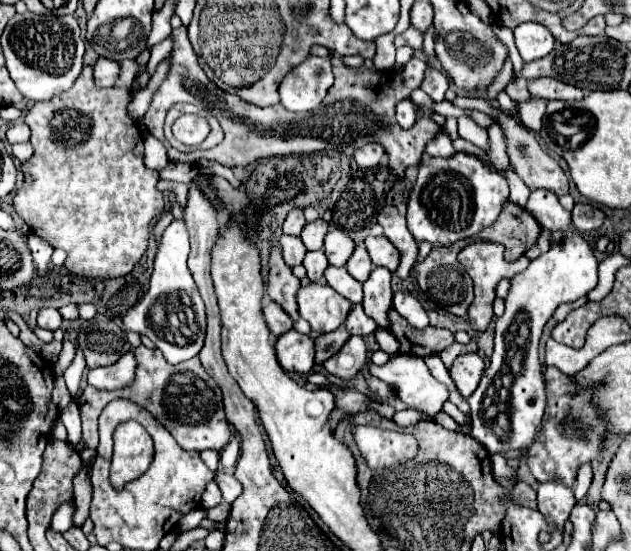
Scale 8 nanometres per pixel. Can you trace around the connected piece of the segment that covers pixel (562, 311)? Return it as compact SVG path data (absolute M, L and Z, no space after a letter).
M585 296L574 302L562 304L554 312L553 318L557 321L557 323L560 323L566 318L566 316L568 315L568 313L570 313L570 311L581 307L587 302L588 302L588 299L587 299L587 296Z

